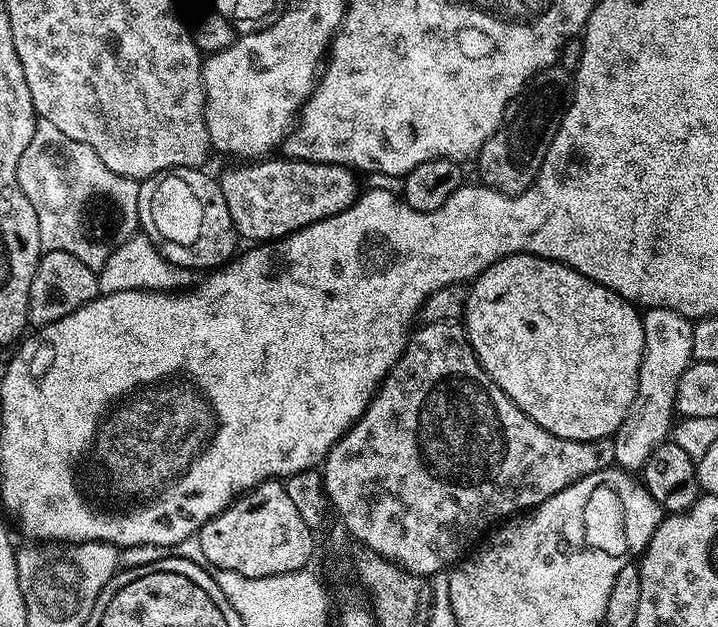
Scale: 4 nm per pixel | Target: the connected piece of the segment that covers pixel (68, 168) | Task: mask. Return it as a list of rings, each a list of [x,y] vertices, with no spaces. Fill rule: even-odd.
[[[37,119],[30,144],[22,151],[17,164],[17,184],[22,194],[30,198],[34,214],[39,215],[38,226],[45,230],[40,239],[44,252],[62,250],[74,254],[78,262],[86,262],[86,266],[99,270],[110,260],[115,248],[140,228],[139,183],[114,174],[90,146],[66,138],[51,122]]]

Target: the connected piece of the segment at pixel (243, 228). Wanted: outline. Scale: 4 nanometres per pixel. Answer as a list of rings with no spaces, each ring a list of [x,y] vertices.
[[[264,158],[253,168],[232,168],[218,176],[222,190],[222,198],[226,198],[226,206],[230,210],[230,218],[236,227],[237,237],[244,236],[248,242],[271,242],[281,240],[291,232],[302,230],[322,218],[330,218],[334,214],[342,214],[361,195],[362,187],[356,181],[357,173],[343,164],[316,163],[313,160],[294,160],[291,158]]]

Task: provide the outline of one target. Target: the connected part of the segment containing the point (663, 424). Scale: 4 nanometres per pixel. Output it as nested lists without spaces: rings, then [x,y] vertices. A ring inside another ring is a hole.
[[[649,308],[643,313],[644,353],[638,374],[638,390],[622,426],[611,437],[616,464],[625,470],[643,469],[650,454],[669,439],[674,427],[678,378],[693,363],[693,321],[669,308]]]

